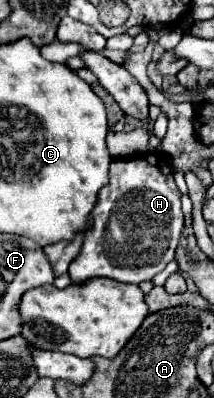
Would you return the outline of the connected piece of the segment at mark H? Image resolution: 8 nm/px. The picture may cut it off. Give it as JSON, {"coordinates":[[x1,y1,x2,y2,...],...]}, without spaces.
{"coordinates":[[145,153,133,159,113,159,109,167,109,183,99,191,97,203,91,211,91,227,87,227,81,253,71,261,71,283,83,283,91,277,111,277,121,283,151,281,175,257,179,237,183,231,181,191,175,185,173,169,161,153]]}

